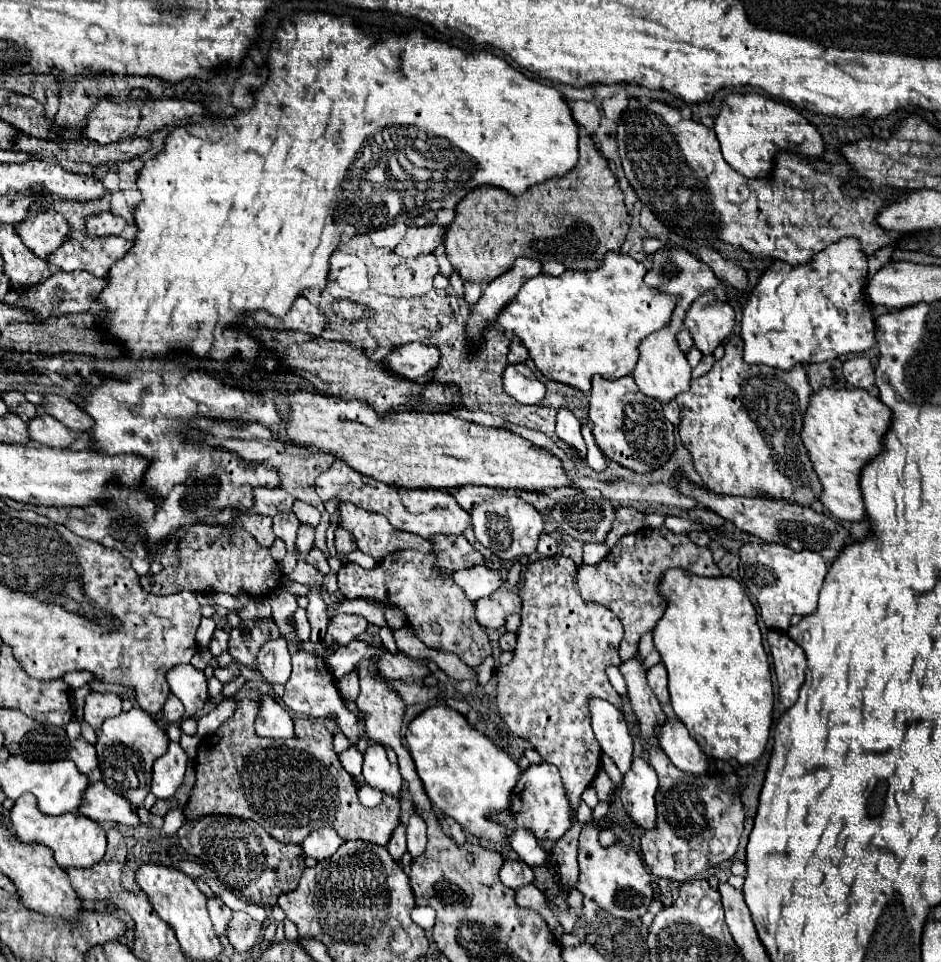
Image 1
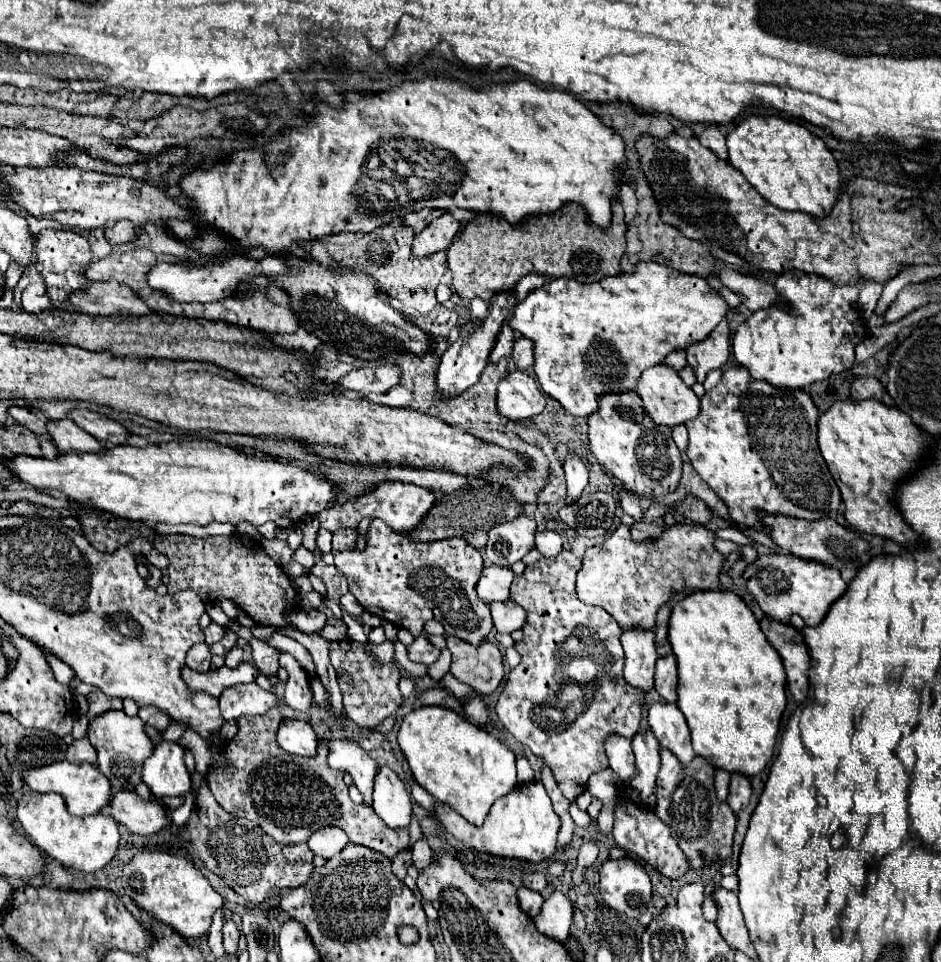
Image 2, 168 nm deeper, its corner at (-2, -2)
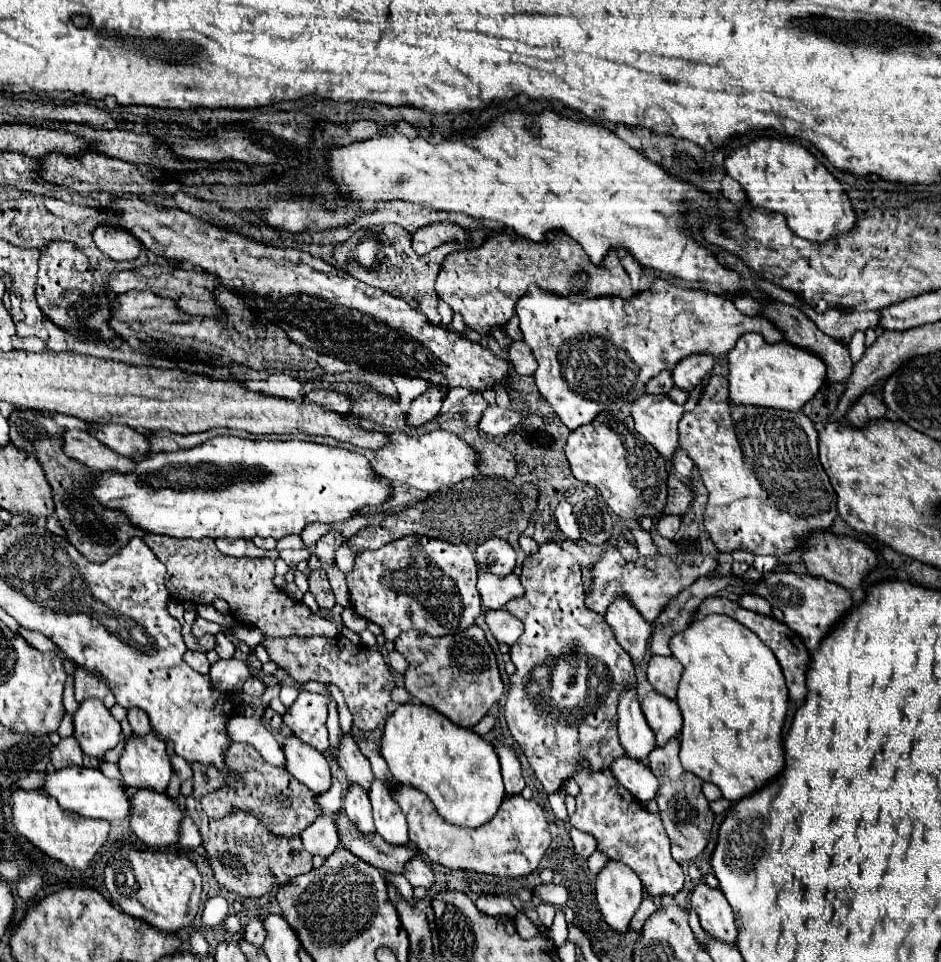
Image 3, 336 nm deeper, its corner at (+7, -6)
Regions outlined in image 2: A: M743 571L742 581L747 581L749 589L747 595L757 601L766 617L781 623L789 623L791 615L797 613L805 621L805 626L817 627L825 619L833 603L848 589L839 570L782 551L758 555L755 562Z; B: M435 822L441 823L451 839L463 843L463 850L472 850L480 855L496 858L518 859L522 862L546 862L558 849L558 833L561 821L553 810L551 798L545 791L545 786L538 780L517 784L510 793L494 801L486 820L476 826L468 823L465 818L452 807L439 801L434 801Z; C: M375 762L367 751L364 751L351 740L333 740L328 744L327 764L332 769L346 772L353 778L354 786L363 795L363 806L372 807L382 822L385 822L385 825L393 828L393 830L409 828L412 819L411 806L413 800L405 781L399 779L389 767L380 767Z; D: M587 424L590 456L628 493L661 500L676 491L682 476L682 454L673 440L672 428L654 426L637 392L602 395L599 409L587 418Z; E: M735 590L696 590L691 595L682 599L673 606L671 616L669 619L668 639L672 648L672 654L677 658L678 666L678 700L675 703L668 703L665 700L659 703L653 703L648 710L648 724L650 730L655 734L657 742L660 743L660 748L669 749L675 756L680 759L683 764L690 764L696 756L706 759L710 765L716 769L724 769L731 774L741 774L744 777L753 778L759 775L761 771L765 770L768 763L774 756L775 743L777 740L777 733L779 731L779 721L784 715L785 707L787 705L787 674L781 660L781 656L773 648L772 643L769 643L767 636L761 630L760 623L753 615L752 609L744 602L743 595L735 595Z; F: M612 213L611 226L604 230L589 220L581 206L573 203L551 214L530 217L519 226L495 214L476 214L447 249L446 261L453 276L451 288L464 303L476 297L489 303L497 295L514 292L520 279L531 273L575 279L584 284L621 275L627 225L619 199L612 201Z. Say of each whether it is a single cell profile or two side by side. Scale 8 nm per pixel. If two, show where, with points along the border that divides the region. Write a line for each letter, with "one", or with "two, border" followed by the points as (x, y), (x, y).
A: one
B: one
C: two, border (380, 767), (373, 782), (372, 806)
D: one
E: two, border (676, 701), (686, 721), (691, 745), (696, 755)
F: one

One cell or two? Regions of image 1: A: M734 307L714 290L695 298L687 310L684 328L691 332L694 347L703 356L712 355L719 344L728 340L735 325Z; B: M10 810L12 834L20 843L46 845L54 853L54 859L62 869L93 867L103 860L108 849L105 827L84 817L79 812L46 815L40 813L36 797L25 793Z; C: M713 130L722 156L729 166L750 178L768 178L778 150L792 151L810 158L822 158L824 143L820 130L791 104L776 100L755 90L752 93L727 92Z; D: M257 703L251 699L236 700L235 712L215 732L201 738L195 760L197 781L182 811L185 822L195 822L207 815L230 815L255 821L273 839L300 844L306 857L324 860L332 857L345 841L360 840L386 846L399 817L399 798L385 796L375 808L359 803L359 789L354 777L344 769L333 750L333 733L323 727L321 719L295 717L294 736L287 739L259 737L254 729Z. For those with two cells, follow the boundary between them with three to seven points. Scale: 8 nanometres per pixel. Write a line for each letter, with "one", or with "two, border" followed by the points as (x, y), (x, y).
A: one
B: one
C: one
D: two, border (343, 842), (331, 827), (322, 826), (312, 830), (300, 844)

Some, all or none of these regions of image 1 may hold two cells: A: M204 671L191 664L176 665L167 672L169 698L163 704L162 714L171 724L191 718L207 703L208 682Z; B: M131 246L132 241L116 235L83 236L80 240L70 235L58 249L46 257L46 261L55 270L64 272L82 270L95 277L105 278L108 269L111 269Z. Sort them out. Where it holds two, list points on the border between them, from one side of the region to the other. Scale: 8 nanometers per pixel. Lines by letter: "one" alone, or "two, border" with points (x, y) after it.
A: two, border (170, 694), (172, 693), (180, 701), (185, 716)
B: one

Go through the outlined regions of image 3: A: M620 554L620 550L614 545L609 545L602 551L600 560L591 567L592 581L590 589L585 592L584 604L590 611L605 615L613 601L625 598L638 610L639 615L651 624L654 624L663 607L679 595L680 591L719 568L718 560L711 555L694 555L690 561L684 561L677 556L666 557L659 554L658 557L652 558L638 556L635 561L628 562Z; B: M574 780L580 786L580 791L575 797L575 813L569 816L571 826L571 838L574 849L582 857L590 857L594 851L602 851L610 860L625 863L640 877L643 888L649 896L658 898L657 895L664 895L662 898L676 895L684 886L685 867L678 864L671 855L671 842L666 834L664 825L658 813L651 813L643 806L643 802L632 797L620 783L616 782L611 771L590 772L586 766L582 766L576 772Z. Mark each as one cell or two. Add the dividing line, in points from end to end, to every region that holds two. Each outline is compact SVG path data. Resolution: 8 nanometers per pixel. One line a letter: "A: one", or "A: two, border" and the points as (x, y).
A: one
B: two, border (571, 828), (575, 827), (589, 832), (597, 842), (597, 850)

